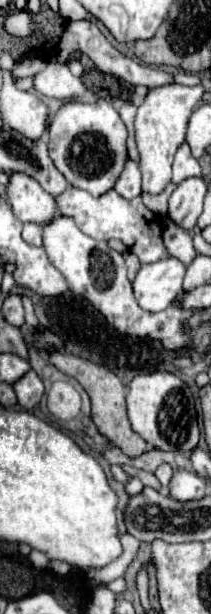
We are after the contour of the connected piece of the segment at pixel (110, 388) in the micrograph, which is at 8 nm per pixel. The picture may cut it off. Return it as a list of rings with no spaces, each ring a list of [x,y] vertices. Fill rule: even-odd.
[[[48,352],[48,360],[60,372],[74,376],[82,384],[82,388],[88,392],[90,402],[92,402],[92,420],[94,420],[94,424],[102,436],[106,436],[114,446],[118,446],[130,458],[138,458],[140,454],[146,452],[146,442],[130,428],[130,422],[126,416],[126,394],[128,394],[128,390],[112,370],[108,370],[100,364],[94,364],[90,360],[66,354],[66,352]]]

